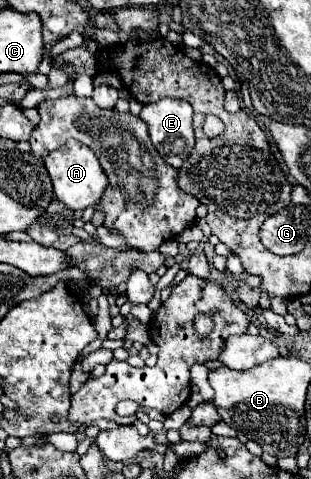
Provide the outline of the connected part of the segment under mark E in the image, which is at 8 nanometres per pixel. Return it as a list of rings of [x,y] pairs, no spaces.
[[[161,99],[157,103],[145,105],[139,117],[147,123],[151,143],[155,145],[159,155],[165,159],[165,163],[179,169],[183,165],[185,157],[189,157],[189,153],[193,151],[193,145],[195,145],[193,107],[187,101],[181,101],[181,99]]]

